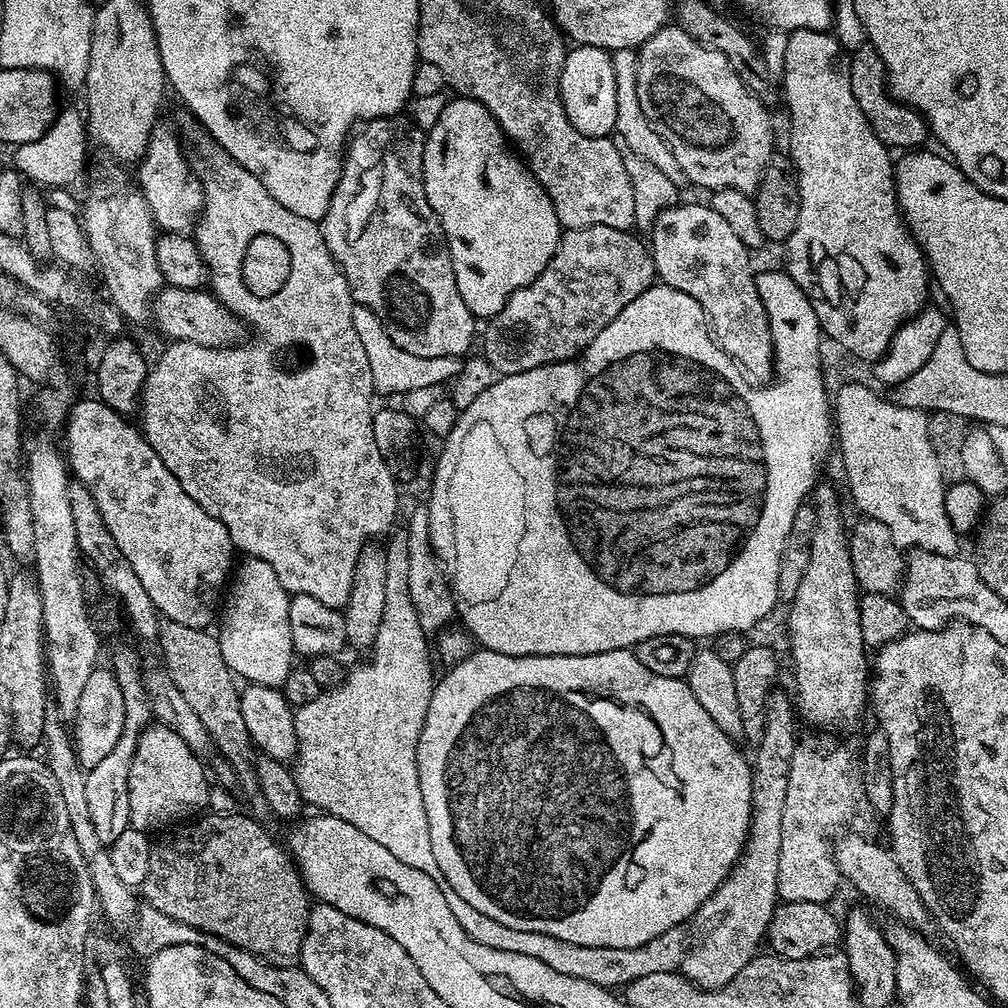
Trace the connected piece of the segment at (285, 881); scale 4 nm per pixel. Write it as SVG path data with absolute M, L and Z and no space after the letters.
M241 812L201 815L177 827L173 836L155 841L142 900L171 920L209 932L272 964L291 965L308 932L308 890L291 855L272 841L261 821Z

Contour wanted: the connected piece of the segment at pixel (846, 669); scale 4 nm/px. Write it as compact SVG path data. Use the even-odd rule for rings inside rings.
M828 482L817 483L814 489L814 507L816 509L816 525L814 526L814 542L810 544L810 566L806 566L806 575L802 577L802 582L798 585L798 594L794 594L792 603L787 609L788 612L788 648L792 651L792 670L796 673L796 692L794 691L794 704L798 709L798 716L801 721L809 720L812 726L820 730L840 730L843 724L852 724L860 715L870 700L870 660L864 657L866 645L862 638L862 626L860 625L860 596L856 589L856 579L854 578L854 566L850 562L850 546L848 538L849 529L844 528L844 516L840 513L840 500L837 489Z

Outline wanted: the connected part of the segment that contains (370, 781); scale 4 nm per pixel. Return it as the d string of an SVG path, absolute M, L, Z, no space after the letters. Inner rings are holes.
M371 655L360 662L353 672L351 669L339 684L321 690L318 698L295 709L294 775L303 803L308 806L313 804L316 807L313 809L321 813L342 818L342 822L350 822L350 826L358 826L362 834L367 834L369 838L374 838L374 842L386 846L386 850L390 850L394 858L406 862L406 866L414 870L422 870L422 874L430 874L434 882L441 884L440 889L446 903L454 912L454 918L458 920L462 930L482 946L506 950L510 954L530 954L530 958L546 962L546 966L550 966L550 970L558 970L558 974L570 974L570 978L586 978L586 982L594 982L609 990L623 989L634 982L634 978L642 978L645 974L677 971L684 961L686 947L686 932L683 927L666 930L666 934L658 934L658 938L650 938L650 942L626 950L614 950L606 946L574 946L574 942L562 942L562 938L554 938L550 934L502 926L502 922L494 922L494 918L478 914L478 910L474 910L470 902L464 901L456 893L454 886L444 883L444 875L442 870L438 870L434 850L430 850L430 830L426 822L426 806L422 802L422 786L418 782L416 761L418 738L426 722L426 710L430 702L392 702L392 696L384 696L384 686L376 686L374 666L370 662L374 662Z

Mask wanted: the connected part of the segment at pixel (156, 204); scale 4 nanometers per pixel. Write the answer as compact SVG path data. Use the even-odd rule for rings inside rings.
M164 122L157 123L148 148L144 151L144 157L138 162L139 168L138 187L150 206L157 229L166 232L191 233L200 215L200 206L204 203L204 189L201 181L194 175L193 169L192 172L188 169L184 148L170 125Z

